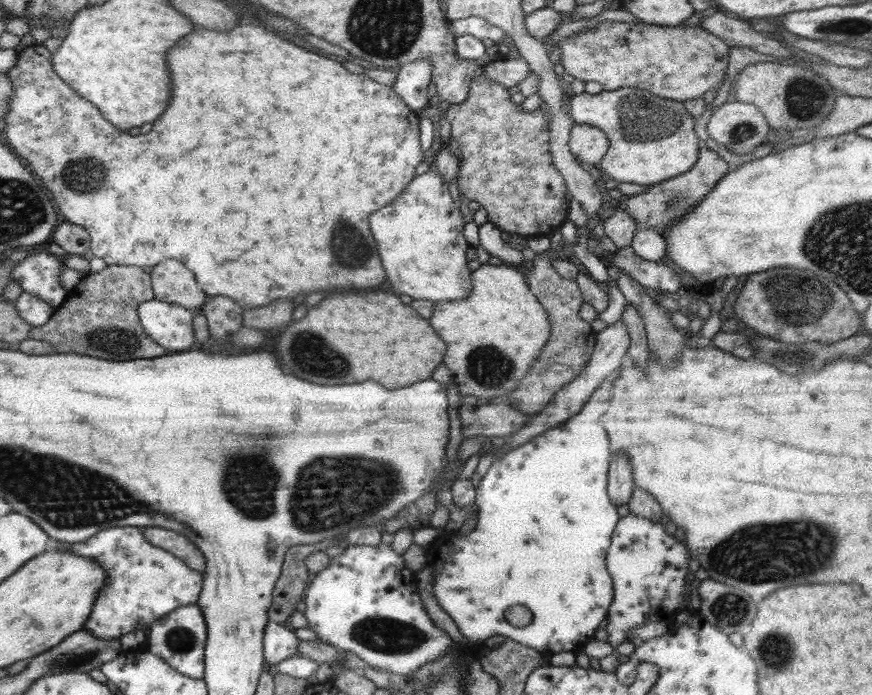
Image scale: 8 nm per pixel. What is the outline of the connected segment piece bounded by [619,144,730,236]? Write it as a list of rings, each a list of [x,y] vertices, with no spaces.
[[[701,144],[699,147],[699,157],[690,170],[684,174],[675,176],[669,182],[659,182],[647,187],[642,194],[622,198],[619,201],[620,207],[630,213],[639,226],[652,227],[662,236],[665,235],[667,226],[679,221],[682,216],[691,210],[708,194],[714,185],[730,170],[729,163],[710,149]]]

